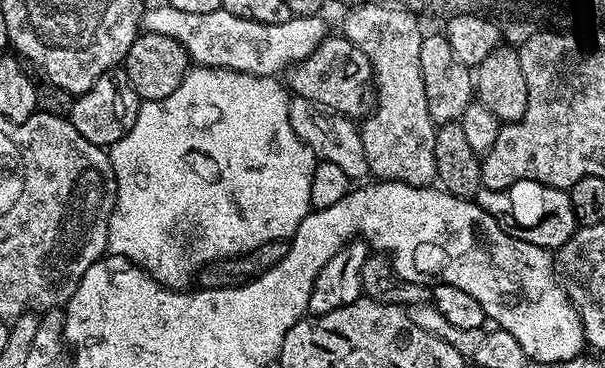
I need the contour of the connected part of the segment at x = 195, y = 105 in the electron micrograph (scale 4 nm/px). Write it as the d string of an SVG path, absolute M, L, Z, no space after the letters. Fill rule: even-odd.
M201 66L191 67L180 82L180 86L176 86L176 90L168 94L168 98L141 101L138 105L136 122L132 122L132 130L128 130L128 134L124 134L120 142L111 144L108 148L112 170L116 174L118 197L108 226L107 249L111 253L115 252L113 253L115 257L123 256L126 259L123 261L143 268L162 287L178 290L183 286L193 285L196 270L208 266L213 261L243 256L246 252L256 250L256 246L264 246L264 242L289 241L297 232L300 222L304 222L304 218L312 210L310 206L312 170L316 163L316 157L310 147L294 133L288 122L290 101L291 97L281 79L272 76L253 76L247 72L233 72L227 68Z

